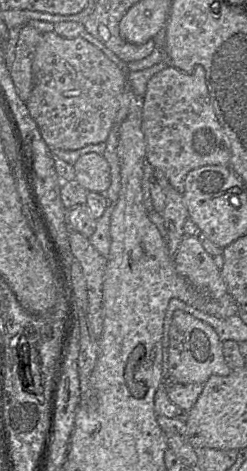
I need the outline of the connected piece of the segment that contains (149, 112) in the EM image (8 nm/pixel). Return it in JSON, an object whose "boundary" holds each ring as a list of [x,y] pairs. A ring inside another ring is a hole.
{"boundary":[[[168,66],[154,74],[148,81],[143,97],[141,126],[146,144],[146,161],[154,169],[163,171],[170,184],[180,193],[184,190],[185,177],[191,170],[207,165],[230,166],[229,140],[215,115],[202,66],[196,66],[193,71]]]}

